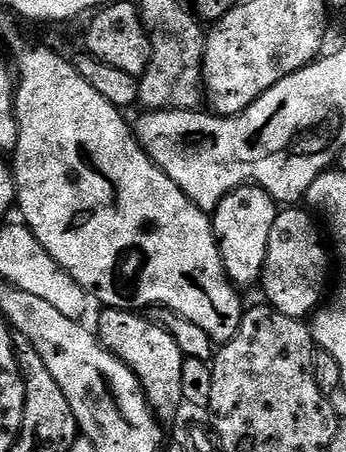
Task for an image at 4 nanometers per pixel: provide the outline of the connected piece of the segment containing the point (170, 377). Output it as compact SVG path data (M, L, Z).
M106 307L98 317L96 336L102 343L102 348L109 353L115 353L121 361L137 375L138 382L150 404L151 411L159 422L174 421L178 412L184 409L182 396L184 391L180 384L180 371L184 360L176 339L159 325L157 320L141 317L138 313L129 313L123 307Z

